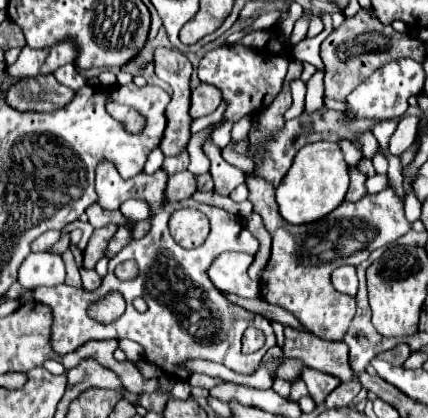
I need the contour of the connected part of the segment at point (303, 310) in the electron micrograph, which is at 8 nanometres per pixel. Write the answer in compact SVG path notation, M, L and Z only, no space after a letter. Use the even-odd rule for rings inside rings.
M251 176L247 178L247 188L249 188L249 202L253 204L253 210L263 218L263 224L267 228L267 232L273 238L273 246L271 246L271 258L263 270L261 276L261 284L263 284L263 298L271 304L277 304L289 312L293 312L301 324L313 332L319 338L325 340L333 340L339 342L345 336L345 328L349 326L349 320L353 320L353 312L355 312L355 298L341 294L333 288L331 284L331 272L339 266L359 266L373 250L387 246L391 242L395 242L397 238L401 238L403 234L409 232L411 224L405 218L403 212L403 204L397 200L397 196L393 194L391 188L379 192L379 194L367 194L365 198L361 198L359 202L345 202L341 204L341 208L337 208L337 212L331 212L329 216L325 216L325 220L317 220L317 224L303 224L303 226L293 226L293 224L285 224L285 220L281 220L277 202L275 202L275 186L259 176Z

